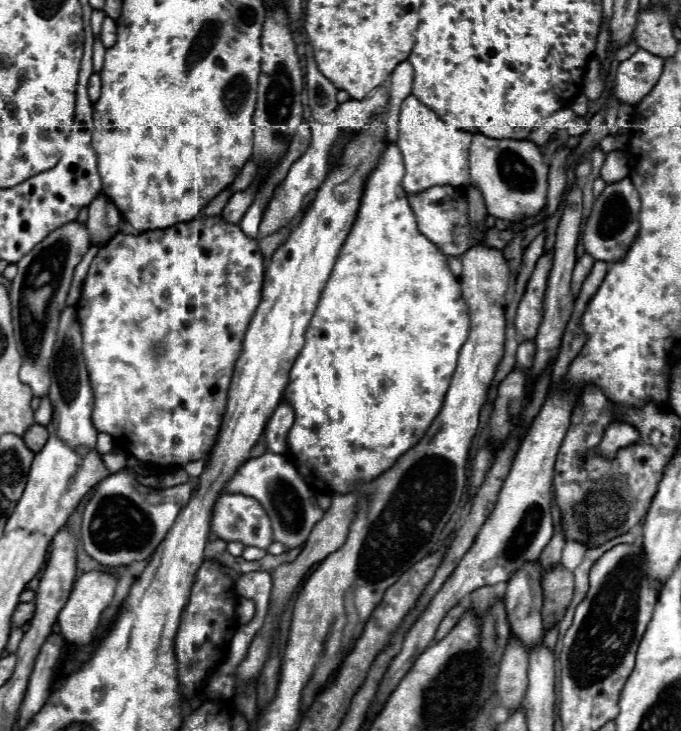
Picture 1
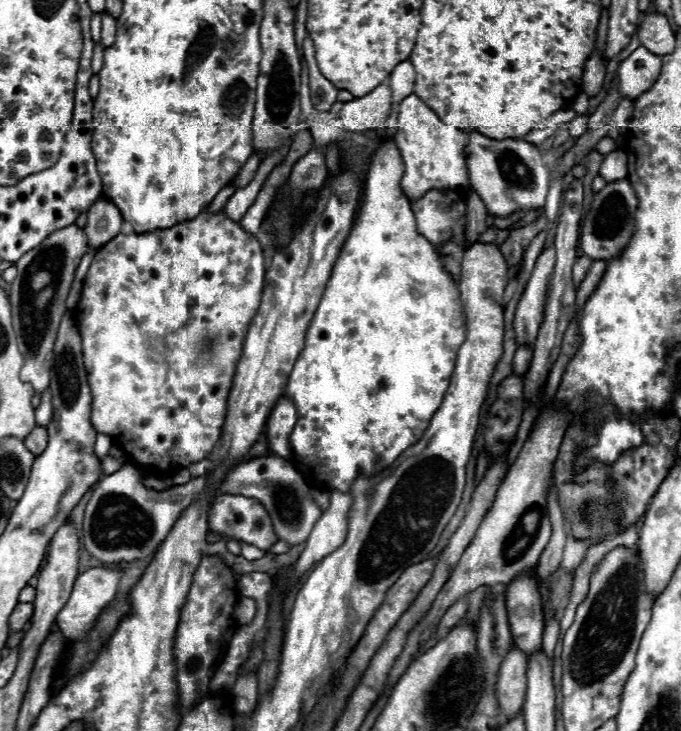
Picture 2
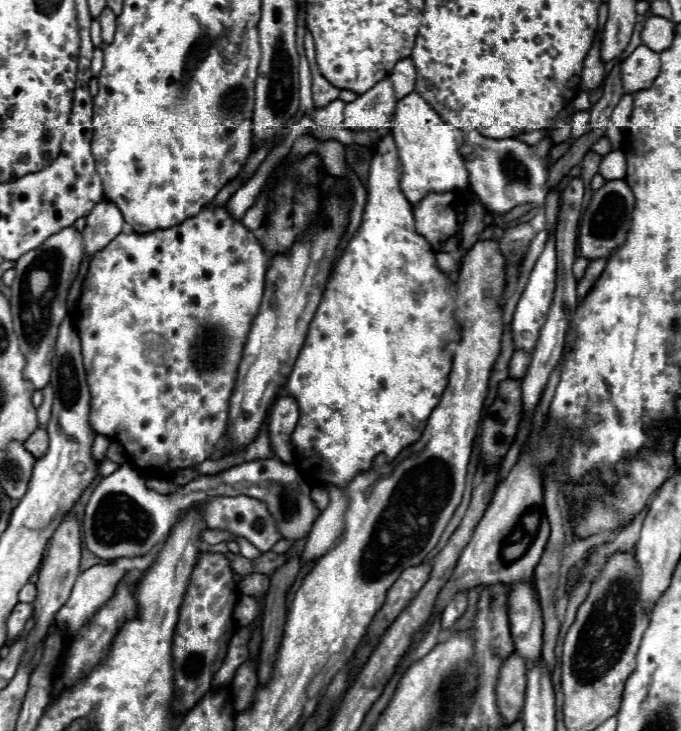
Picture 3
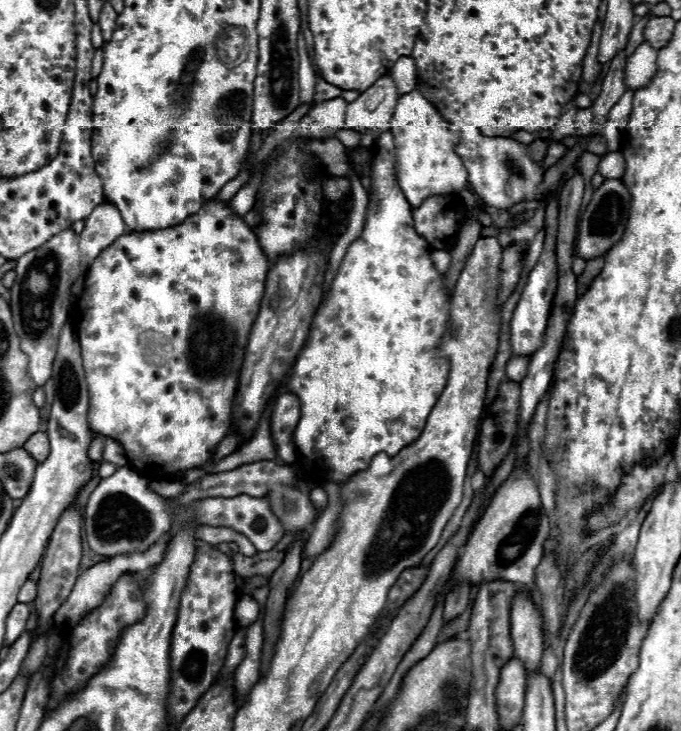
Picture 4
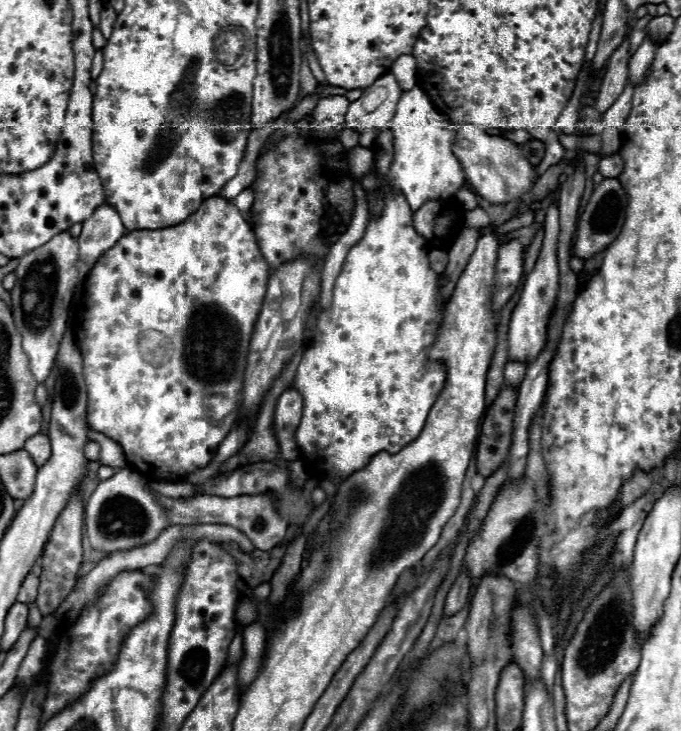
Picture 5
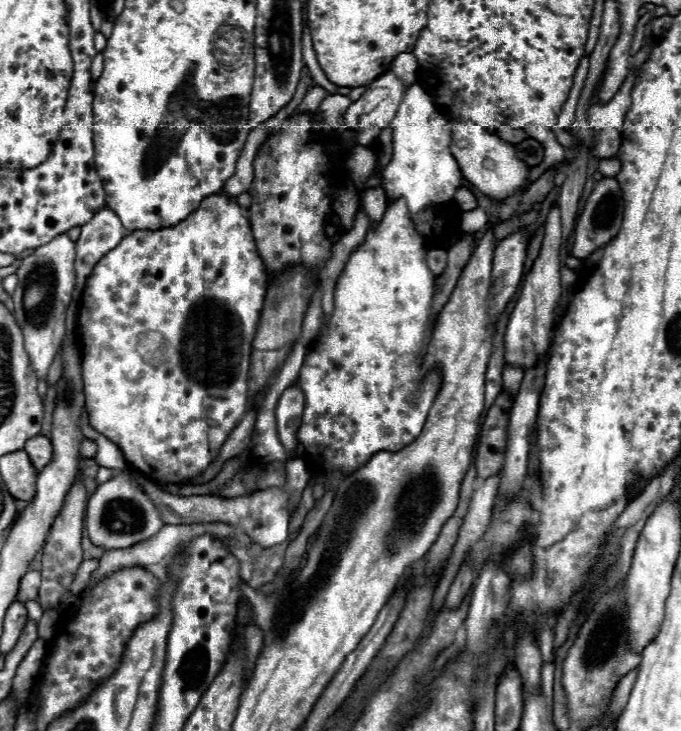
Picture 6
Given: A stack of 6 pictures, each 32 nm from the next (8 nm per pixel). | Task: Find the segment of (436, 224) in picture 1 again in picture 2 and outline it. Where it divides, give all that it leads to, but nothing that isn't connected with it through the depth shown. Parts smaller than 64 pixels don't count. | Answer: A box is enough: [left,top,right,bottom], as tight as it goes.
[410,190,466,254]

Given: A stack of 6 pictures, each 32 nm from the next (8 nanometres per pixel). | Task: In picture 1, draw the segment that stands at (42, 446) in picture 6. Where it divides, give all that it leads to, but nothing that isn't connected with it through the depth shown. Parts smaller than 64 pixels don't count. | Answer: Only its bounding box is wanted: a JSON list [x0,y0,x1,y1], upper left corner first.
[24,424,48,454]

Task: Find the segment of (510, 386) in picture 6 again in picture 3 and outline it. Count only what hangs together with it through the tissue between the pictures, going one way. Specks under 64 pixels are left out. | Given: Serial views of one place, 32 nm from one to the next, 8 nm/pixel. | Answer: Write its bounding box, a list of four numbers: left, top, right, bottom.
[508,352,532,380]

